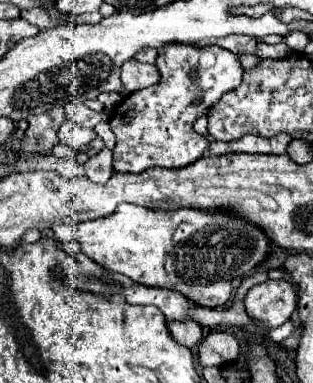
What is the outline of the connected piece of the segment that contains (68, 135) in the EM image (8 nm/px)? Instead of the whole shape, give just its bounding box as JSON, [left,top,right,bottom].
[59,121,95,149]

